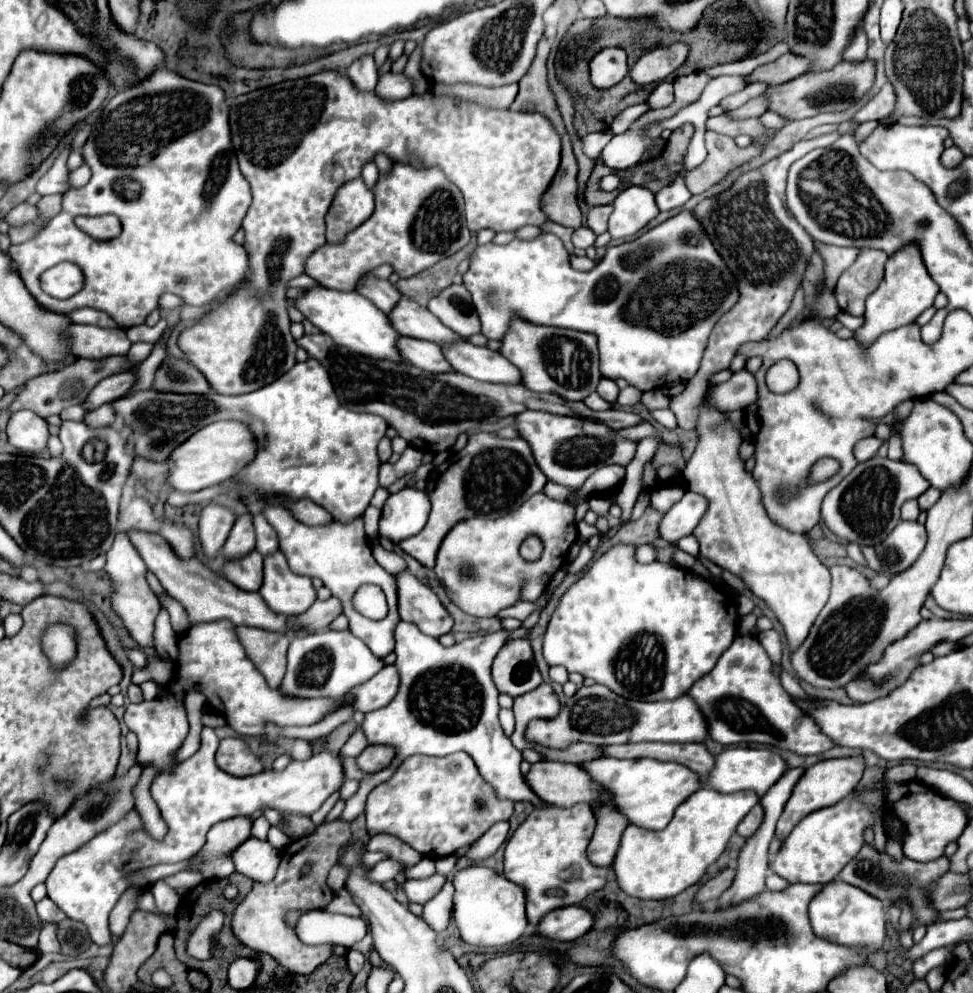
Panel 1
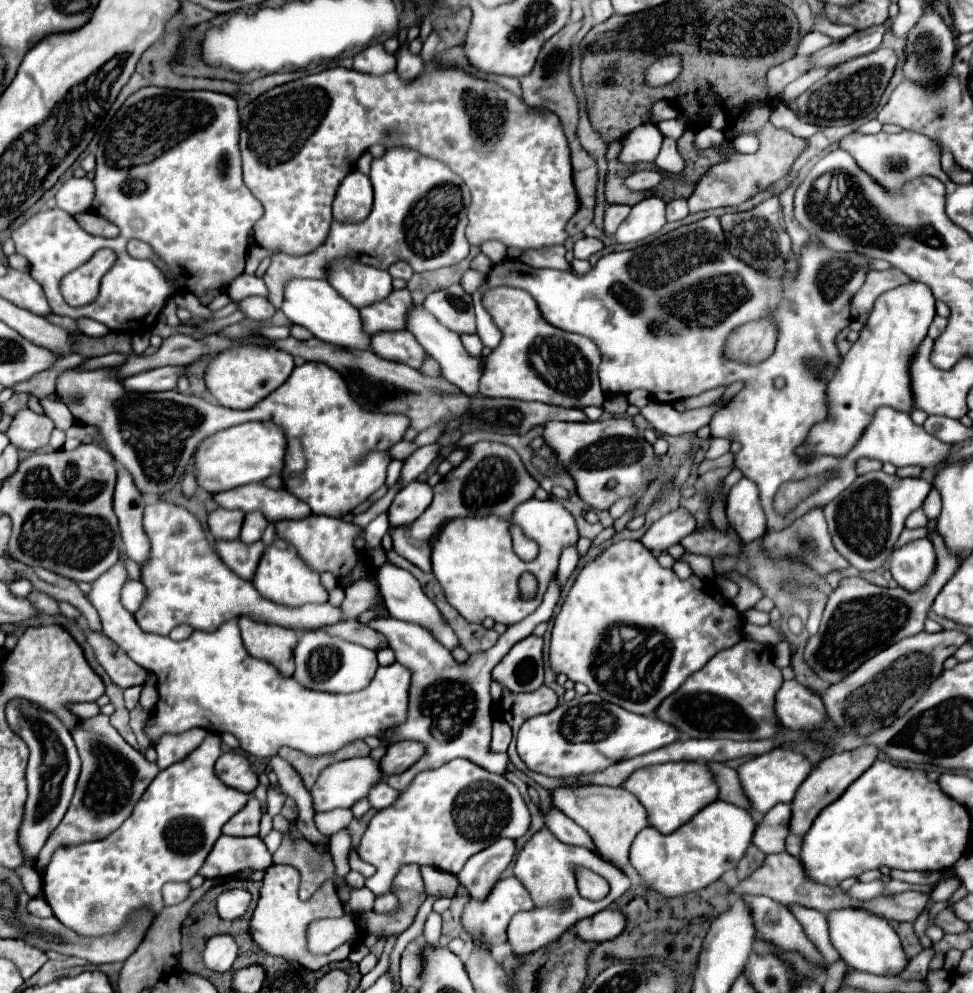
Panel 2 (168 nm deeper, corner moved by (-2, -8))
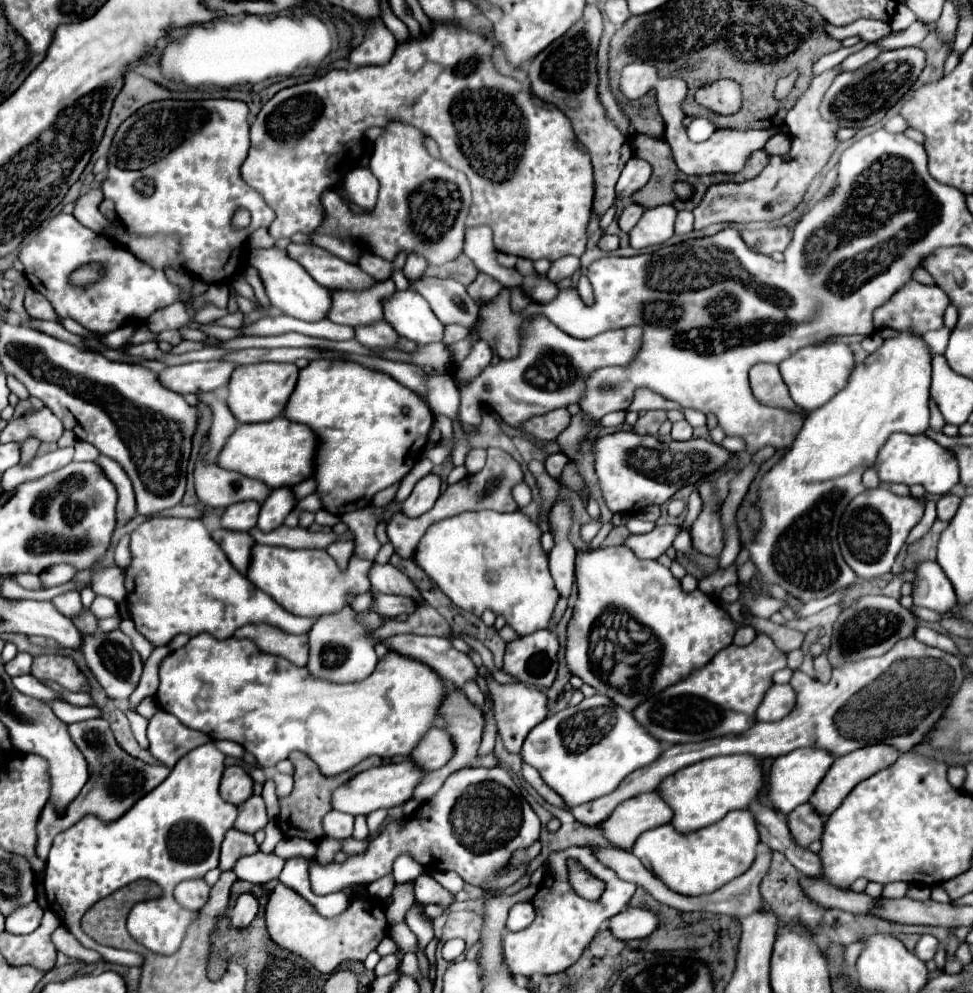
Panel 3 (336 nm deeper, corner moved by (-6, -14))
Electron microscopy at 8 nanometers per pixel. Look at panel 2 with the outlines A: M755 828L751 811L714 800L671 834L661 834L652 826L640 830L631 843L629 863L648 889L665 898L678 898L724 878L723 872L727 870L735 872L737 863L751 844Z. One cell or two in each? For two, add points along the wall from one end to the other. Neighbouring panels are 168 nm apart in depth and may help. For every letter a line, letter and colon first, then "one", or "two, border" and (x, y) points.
A: one

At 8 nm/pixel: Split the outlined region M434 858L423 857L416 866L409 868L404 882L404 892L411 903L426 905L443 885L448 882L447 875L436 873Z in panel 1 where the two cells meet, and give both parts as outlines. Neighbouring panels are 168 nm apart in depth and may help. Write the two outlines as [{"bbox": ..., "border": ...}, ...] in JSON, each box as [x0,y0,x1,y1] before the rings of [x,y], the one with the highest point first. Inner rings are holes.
[{"bbox":[406,857,436,878],"border":[[[423,857],[423,860],[420,860],[416,866],[409,868],[408,872],[406,873],[406,878],[427,878],[427,876],[432,876],[432,874],[436,873],[435,869],[434,858]]]},{"bbox":[404,873,448,905],"border":[[[434,873],[427,878],[408,879],[404,882],[404,892],[411,903],[426,905],[446,882],[448,882],[447,875],[440,873]]]}]

